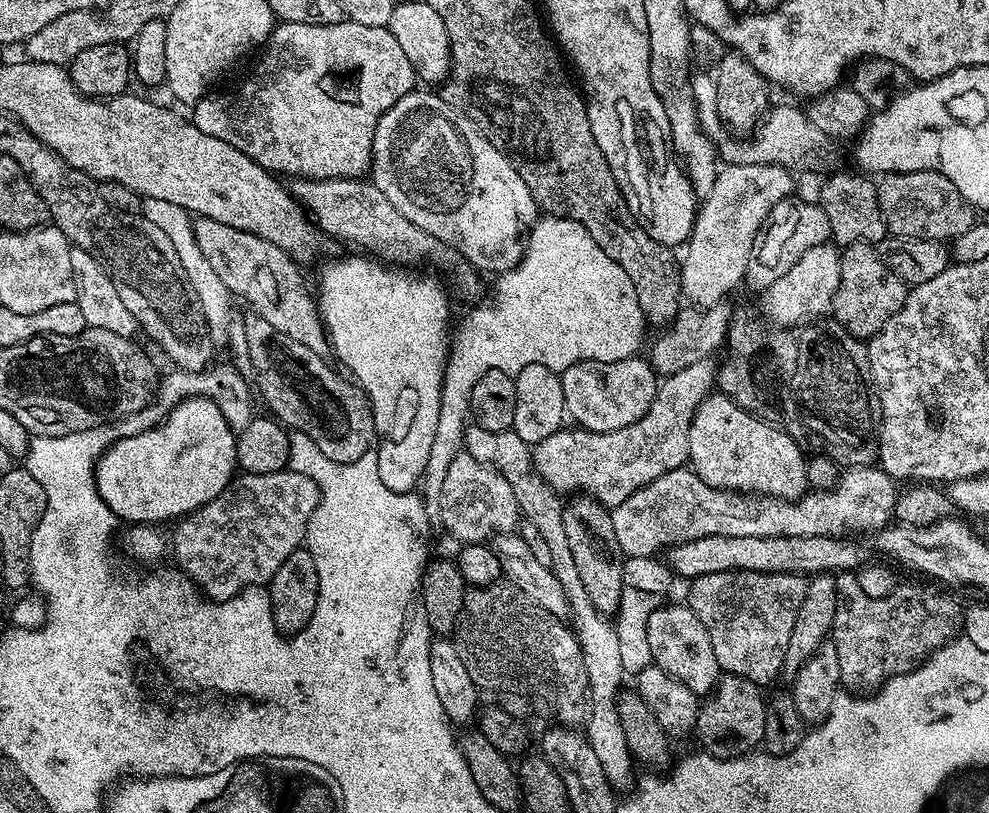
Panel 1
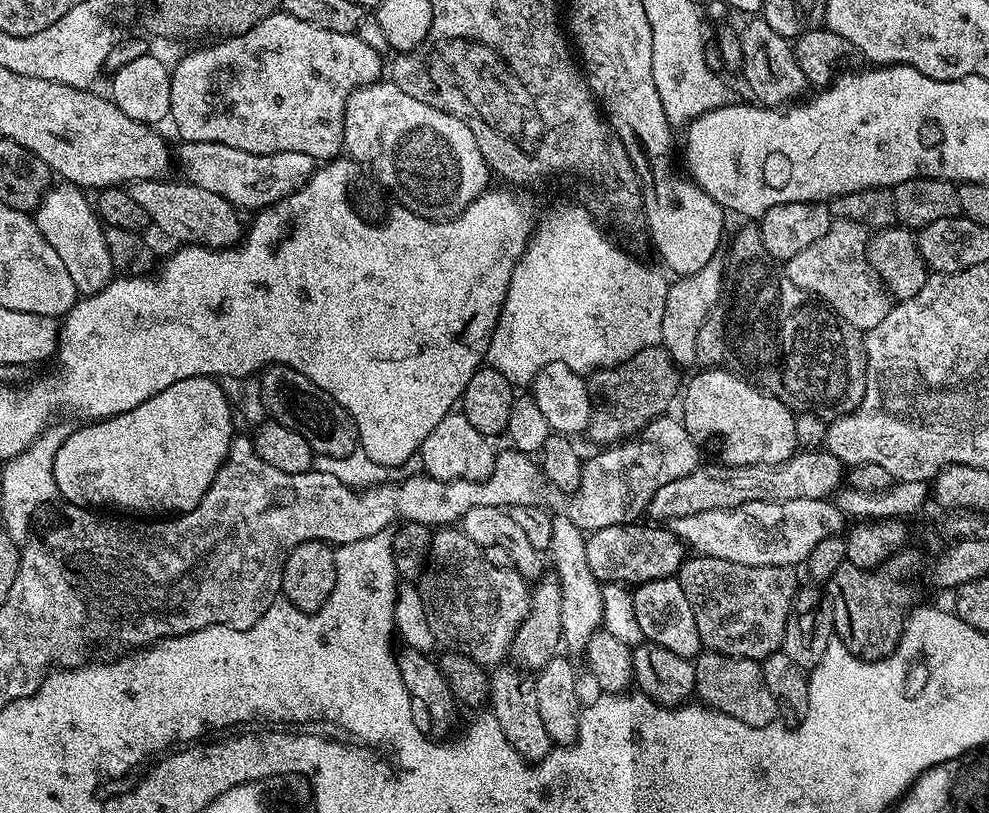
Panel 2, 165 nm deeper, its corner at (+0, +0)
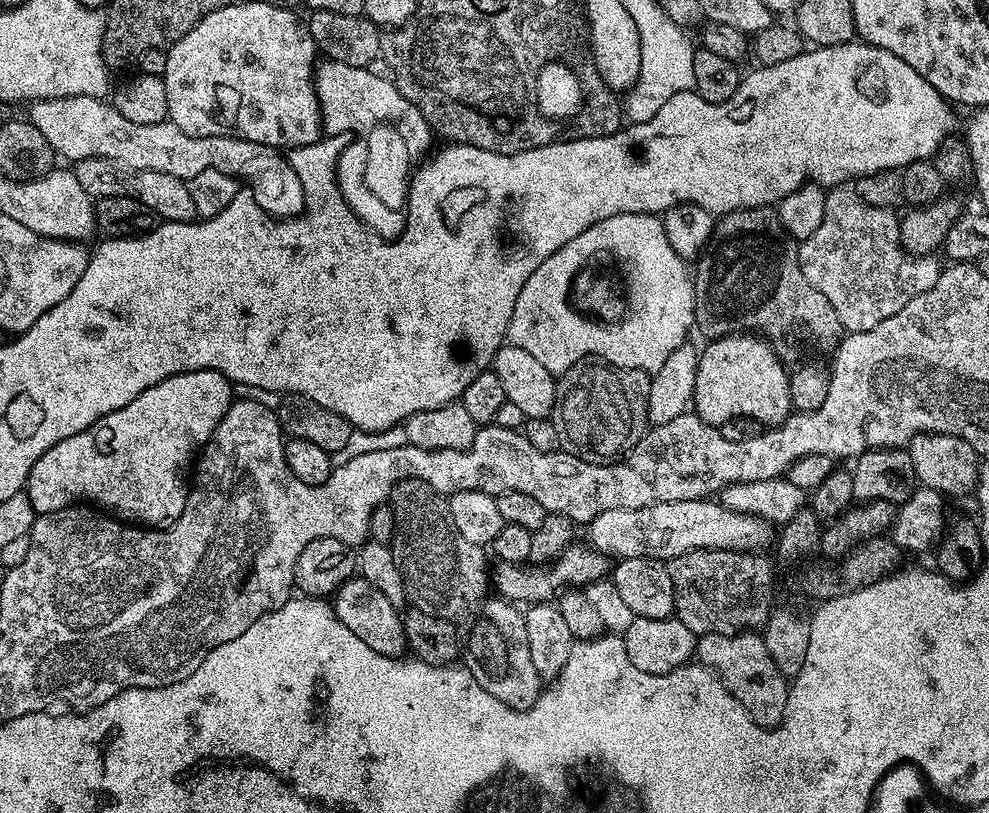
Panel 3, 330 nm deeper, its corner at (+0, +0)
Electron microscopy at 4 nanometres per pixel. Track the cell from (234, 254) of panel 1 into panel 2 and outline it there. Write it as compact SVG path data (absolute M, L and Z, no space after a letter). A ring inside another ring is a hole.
M172 179L137 180L131 185L134 202L146 210L155 227L157 224L170 239L180 240L176 242L184 246L231 248L239 245L246 228L243 223L240 225L241 213L233 204L214 194L214 190L202 190L197 184Z

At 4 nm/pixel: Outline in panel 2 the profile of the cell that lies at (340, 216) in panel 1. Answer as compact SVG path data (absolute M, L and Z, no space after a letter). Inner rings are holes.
M187 142L179 145L180 156L178 152L178 164L184 171L183 179L190 184L202 186L202 190L214 190L222 198L226 198L238 210L252 208L259 210L269 208L271 204L276 204L279 200L284 200L301 184L305 184L316 171L317 161L312 159L310 154L298 154L297 152L275 152L274 154L250 154L246 150L234 150L234 146L222 146L218 142Z

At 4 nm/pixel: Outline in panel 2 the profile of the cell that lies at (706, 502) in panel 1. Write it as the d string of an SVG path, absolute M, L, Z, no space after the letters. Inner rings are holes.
M800 450L784 464L747 464L741 468L719 467L712 468L709 472L697 470L686 474L686 478L676 478L674 482L668 482L666 486L662 486L658 490L658 494L654 494L654 498L648 503L647 515L649 517L653 516L651 519L656 522L671 522L678 518L686 518L688 514L702 514L708 510L736 508L739 504L754 502L755 500L767 504L777 504L794 498L827 500L841 487L846 476L845 465L841 464L840 460L827 450Z

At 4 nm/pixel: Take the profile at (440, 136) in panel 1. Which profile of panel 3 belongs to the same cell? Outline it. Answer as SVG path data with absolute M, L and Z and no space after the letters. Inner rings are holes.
M325 59L315 69L314 83L320 103L320 123L325 133L364 134L376 125L392 125L405 139L412 154L426 151L434 141L432 127L424 115L398 91L395 84L370 74L367 68L346 66L337 60Z

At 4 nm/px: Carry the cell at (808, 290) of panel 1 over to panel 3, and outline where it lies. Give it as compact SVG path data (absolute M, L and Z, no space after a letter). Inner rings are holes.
M832 186L826 191L826 214L822 214L822 226L810 234L810 238L799 241L800 272L834 306L834 314L838 314L840 327L845 333L874 330L878 322L886 322L890 314L898 314L910 298L930 290L934 282L938 282L942 264L936 261L935 255L912 256L905 252L900 241L900 216L891 208L870 206L870 202L862 202L858 198L855 187Z

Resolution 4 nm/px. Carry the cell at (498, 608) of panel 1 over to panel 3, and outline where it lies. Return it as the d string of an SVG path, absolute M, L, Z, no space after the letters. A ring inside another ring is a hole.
M415 478L403 480L392 487L390 507L397 522L390 547L394 562L404 579L411 607L422 610L425 614L455 621L456 616L462 615L471 604L479 605L489 595L490 564L484 561L485 549L458 534L458 526L454 526L454 518L450 518L450 506L445 493L434 490L426 482Z

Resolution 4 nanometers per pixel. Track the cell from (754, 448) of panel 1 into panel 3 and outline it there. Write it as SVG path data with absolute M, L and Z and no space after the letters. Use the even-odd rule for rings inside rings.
M752 334L724 336L720 340L705 343L696 362L696 385L692 404L696 415L707 424L724 426L735 416L749 416L760 426L783 424L793 411L789 373L776 357L771 343Z

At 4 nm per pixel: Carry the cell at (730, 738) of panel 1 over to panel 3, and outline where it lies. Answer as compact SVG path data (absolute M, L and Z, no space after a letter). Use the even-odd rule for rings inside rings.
M752 630L734 634L711 632L697 639L695 659L723 682L728 693L748 711L754 723L764 728L783 724L790 684L778 670L774 658L770 658L763 635Z

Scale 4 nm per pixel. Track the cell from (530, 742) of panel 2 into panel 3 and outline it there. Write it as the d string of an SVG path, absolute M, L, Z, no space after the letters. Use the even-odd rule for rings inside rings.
M488 598L479 605L480 613L472 624L468 636L462 640L462 664L486 690L486 694L494 694L498 702L506 702L511 708L527 710L540 697L542 678L538 670L534 670L534 662L530 659L530 646L526 638L526 622L524 612L515 603L503 598Z

